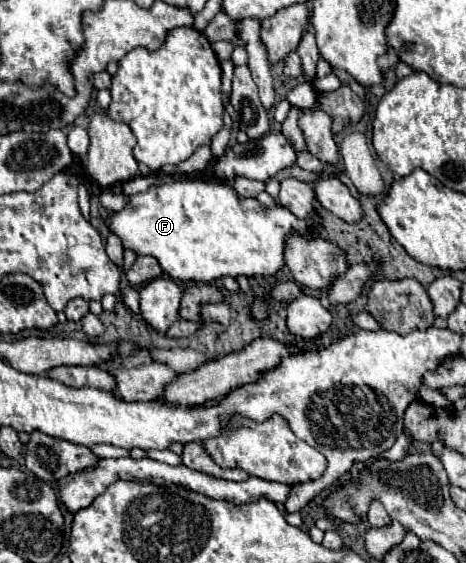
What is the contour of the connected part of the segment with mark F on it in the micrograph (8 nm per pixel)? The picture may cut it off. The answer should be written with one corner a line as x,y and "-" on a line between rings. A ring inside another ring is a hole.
167,180
161,186
151,186
147,192
131,196
131,202
111,218
111,232
123,240
125,248
155,256
163,272
177,282
215,282
221,276
275,278
285,268
285,240
289,230
313,238
317,228
319,222
313,216
299,220
279,204
267,208
255,198
241,198
231,184
217,180

